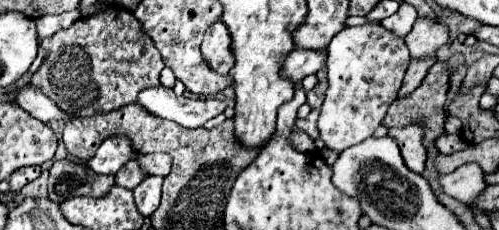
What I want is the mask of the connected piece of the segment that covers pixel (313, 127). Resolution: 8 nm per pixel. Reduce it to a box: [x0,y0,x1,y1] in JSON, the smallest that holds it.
[297,110,319,138]

